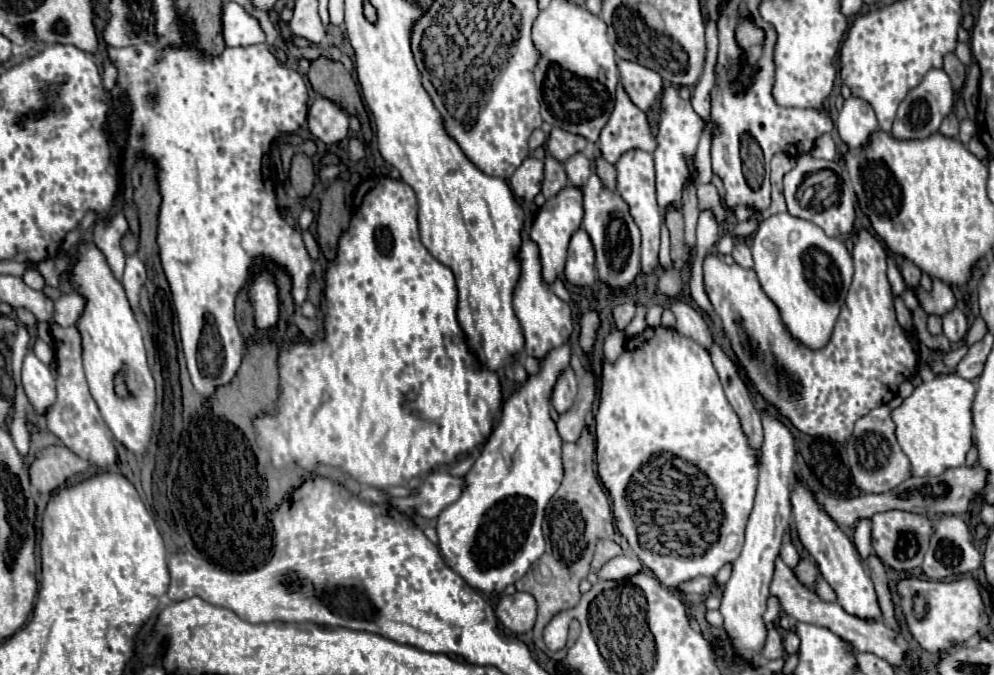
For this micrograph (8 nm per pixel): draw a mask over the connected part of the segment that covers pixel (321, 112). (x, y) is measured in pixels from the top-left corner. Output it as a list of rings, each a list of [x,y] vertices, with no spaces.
[[[318,97],[308,111],[308,127],[322,143],[334,145],[348,135],[348,115],[332,101]]]

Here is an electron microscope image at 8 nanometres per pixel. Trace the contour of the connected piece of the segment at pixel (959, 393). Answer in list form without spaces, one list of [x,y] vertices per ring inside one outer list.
[[[931,350],[929,361],[919,370],[922,383],[902,405],[892,409],[896,439],[910,459],[912,475],[938,475],[950,467],[962,467],[972,447],[972,403],[976,387],[958,375],[936,375],[930,364],[942,357],[942,352]]]

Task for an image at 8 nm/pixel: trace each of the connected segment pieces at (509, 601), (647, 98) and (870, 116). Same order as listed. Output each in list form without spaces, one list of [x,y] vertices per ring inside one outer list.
[[[530,593],[504,595],[498,601],[494,615],[500,625],[510,629],[512,633],[528,633],[536,621],[536,601],[534,597],[530,597]]]
[[[624,59],[618,61],[618,69],[620,69],[620,83],[634,101],[634,105],[640,107],[642,111],[648,111],[662,93],[662,77],[658,77],[658,73],[638,63]]]
[[[848,97],[840,109],[836,129],[850,149],[854,149],[854,145],[862,145],[862,141],[866,141],[866,137],[878,129],[872,105],[860,97]]]

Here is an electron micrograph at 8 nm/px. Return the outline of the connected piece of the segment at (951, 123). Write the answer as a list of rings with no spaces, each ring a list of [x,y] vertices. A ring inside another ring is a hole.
[[[948,113],[942,121],[942,127],[940,127],[940,133],[946,133],[946,137],[958,137],[958,119],[954,113]]]

